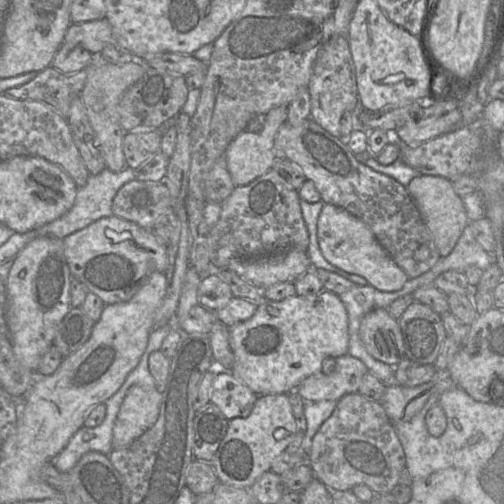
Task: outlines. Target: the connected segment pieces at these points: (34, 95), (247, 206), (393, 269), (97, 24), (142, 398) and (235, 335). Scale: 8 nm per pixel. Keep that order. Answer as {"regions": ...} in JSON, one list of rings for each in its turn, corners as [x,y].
{"regions":[[[[52,66],[37,73],[30,82],[6,90],[2,95],[18,99],[42,102],[67,118],[71,102],[80,97],[89,68],[74,74],[63,74]]],[[[270,169],[250,184],[235,187],[222,203],[218,222],[210,229],[211,262],[227,269],[232,259],[257,258],[291,248],[307,251],[309,232],[303,219],[298,190]]],[[[324,205],[318,218],[317,237],[320,251],[329,263],[350,274],[362,276],[380,291],[400,290],[410,279],[381,246],[369,226],[341,207]]],[[[104,18],[81,24],[71,23],[61,46],[67,48],[80,46],[97,56],[106,45],[111,43],[113,43],[112,29]]],[[[140,385],[129,388],[113,427],[113,450],[121,449],[140,437],[158,419],[162,392]]],[[[323,290],[317,295],[292,296],[260,304],[255,314],[230,327],[234,354],[231,374],[258,396],[289,393],[308,376],[322,372],[325,359],[348,354],[347,310],[339,295]]]]}

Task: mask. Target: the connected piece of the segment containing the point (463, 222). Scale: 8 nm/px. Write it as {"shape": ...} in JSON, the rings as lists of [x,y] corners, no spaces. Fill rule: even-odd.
{"shape":[[[420,175],[410,181],[407,190],[431,233],[440,256],[447,256],[470,222],[461,197],[454,191],[453,183],[442,176]]]}

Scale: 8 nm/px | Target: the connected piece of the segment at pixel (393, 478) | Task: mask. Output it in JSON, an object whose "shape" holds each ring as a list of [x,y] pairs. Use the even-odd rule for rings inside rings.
{"shape":[[[357,392],[342,397],[331,416],[320,426],[313,437],[308,464],[315,478],[331,491],[366,485],[380,495],[390,494],[399,484],[406,459],[395,427],[382,404]]]}

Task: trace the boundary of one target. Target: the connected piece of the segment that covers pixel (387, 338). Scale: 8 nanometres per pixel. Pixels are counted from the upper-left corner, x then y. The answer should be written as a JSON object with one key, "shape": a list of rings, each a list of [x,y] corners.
{"shape":[[[376,308],[362,317],[359,337],[366,351],[376,360],[395,367],[405,357],[404,340],[398,320],[390,315],[387,308]]]}

